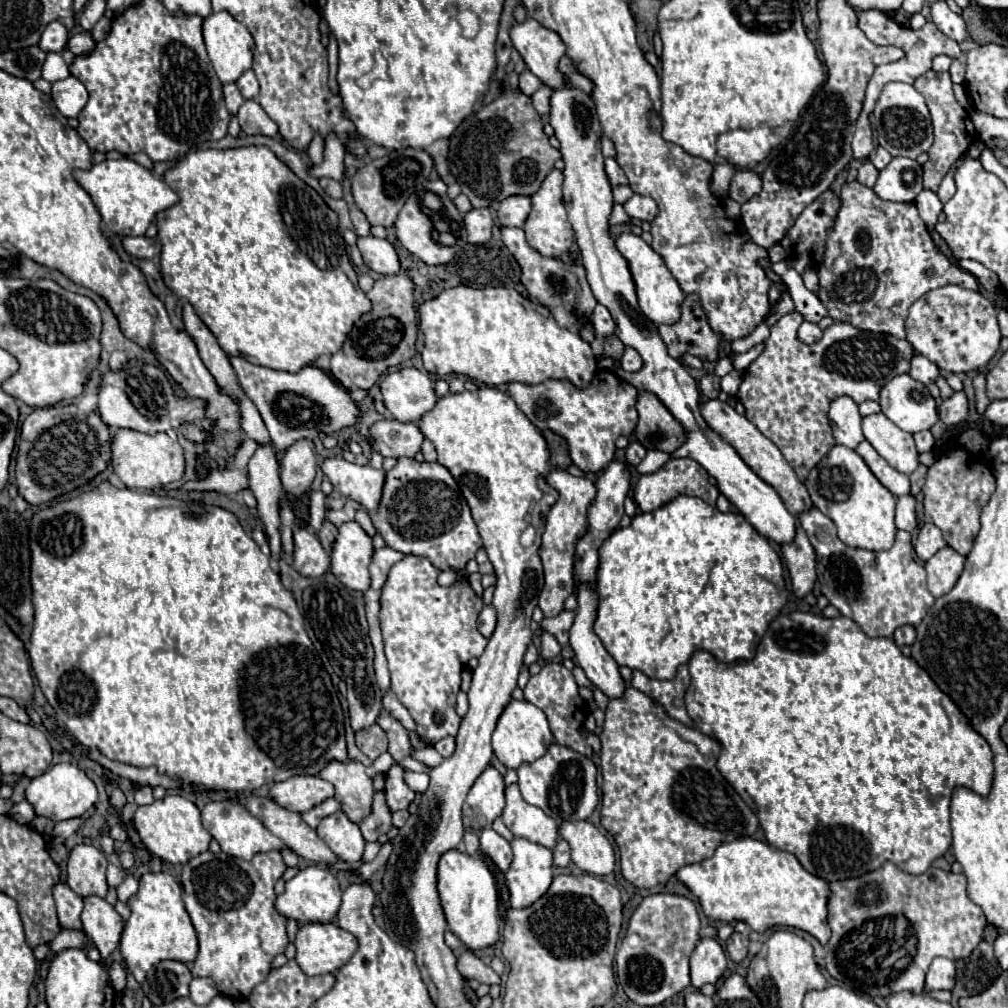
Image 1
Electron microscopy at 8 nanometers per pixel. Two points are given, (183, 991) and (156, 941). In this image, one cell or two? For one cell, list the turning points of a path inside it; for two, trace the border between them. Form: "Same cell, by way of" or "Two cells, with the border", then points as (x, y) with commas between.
Two cells, with the border (142, 984), (142, 982), (146, 979), (146, 974), (152, 969), (152, 966), (158, 965), (159, 963), (161, 963), (161, 961), (173, 960), (187, 964)

